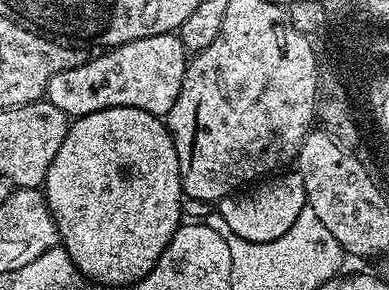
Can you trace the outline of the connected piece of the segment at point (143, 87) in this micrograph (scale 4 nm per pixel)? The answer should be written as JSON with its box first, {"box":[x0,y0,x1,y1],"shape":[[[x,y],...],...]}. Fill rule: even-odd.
{"box":[46,33,189,119],"shape":[[[178,33],[158,34],[141,40],[126,42],[96,56],[88,57],[87,61],[69,68],[65,72],[57,72],[47,85],[46,101],[53,103],[61,112],[72,119],[80,118],[93,112],[101,112],[105,108],[141,108],[156,116],[166,116],[173,108],[173,100],[177,100],[177,92],[181,92],[181,80],[187,71],[189,51],[181,44]]]}

